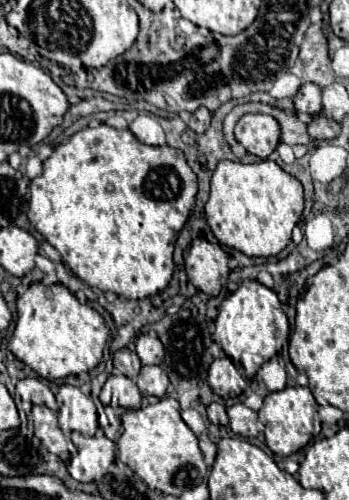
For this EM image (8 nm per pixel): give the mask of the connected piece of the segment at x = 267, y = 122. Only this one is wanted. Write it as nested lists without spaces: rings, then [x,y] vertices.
[[[245,115],[235,125],[235,139],[251,153],[267,159],[279,145],[279,123],[271,115]]]

